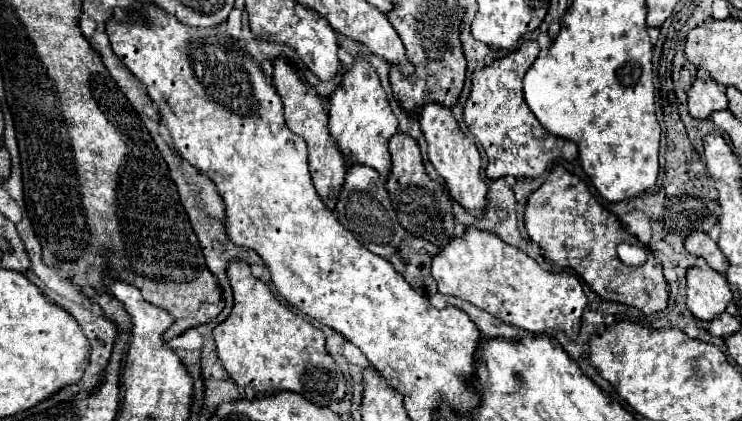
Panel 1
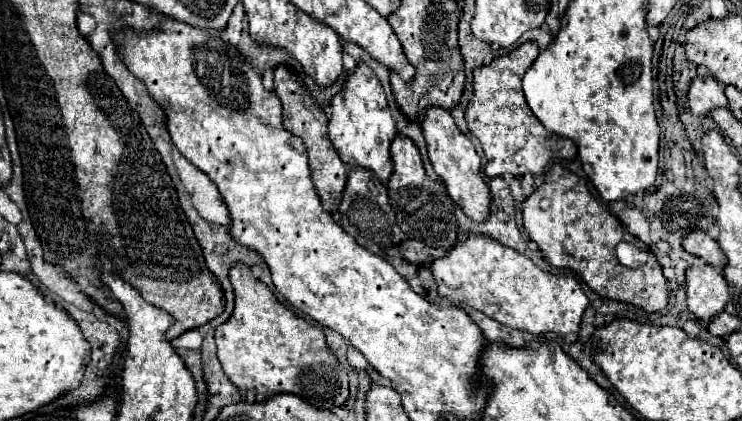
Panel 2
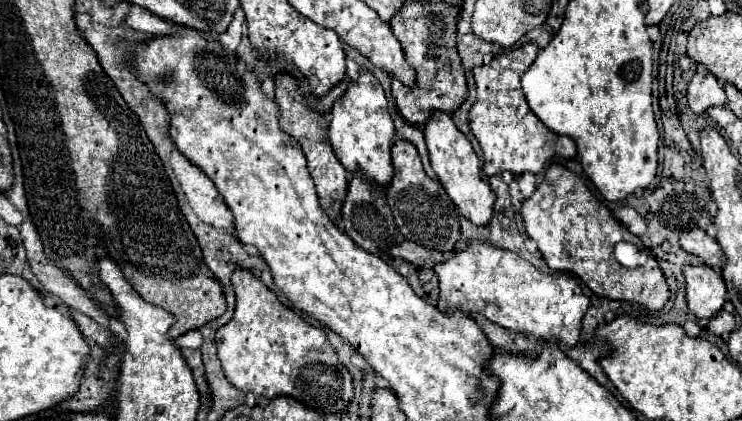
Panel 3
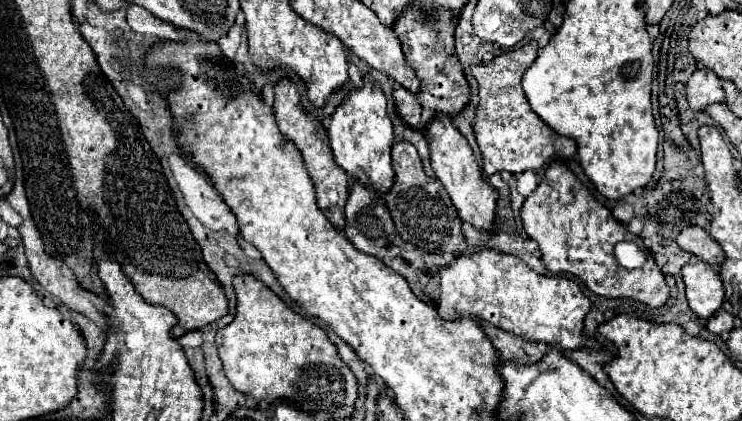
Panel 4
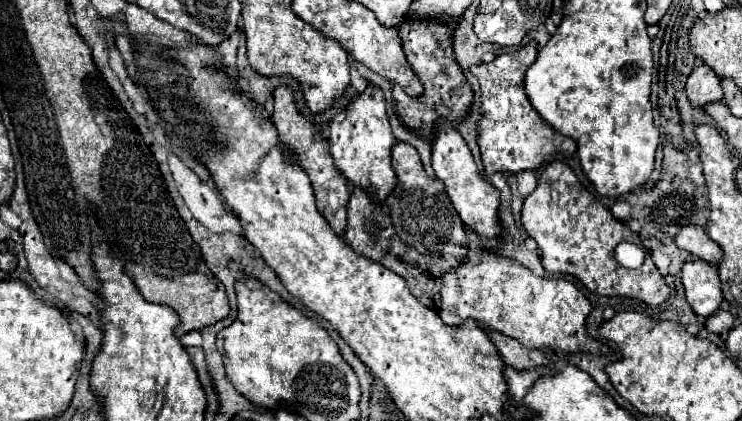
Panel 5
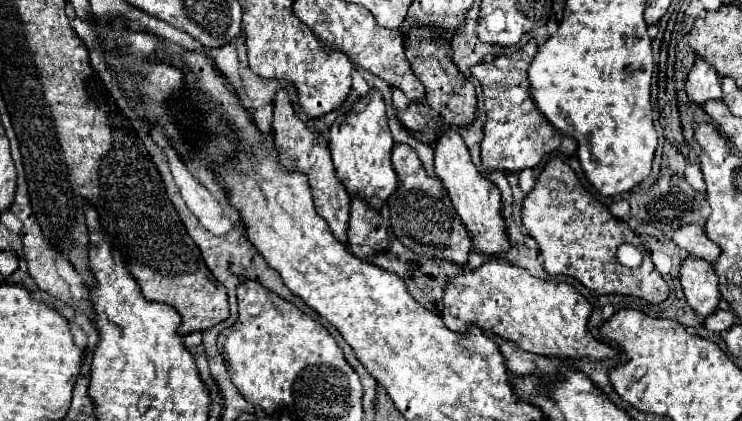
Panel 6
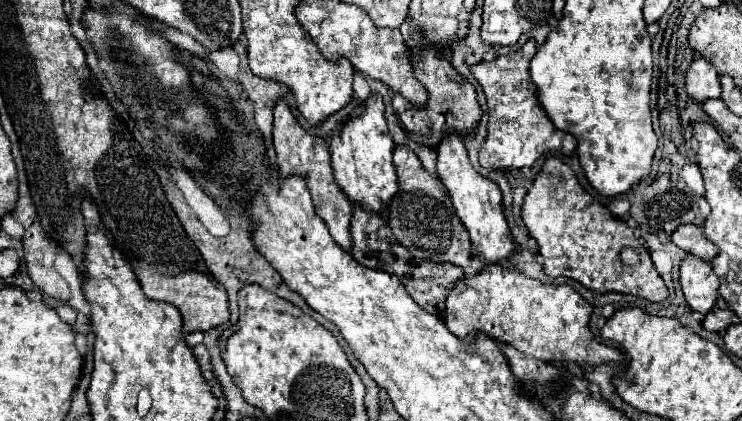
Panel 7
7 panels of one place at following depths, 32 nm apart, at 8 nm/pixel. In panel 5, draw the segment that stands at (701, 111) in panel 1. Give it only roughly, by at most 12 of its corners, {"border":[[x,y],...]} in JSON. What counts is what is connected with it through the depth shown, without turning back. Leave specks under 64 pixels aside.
{"border":[[698,62],[686,80],[696,108],[722,100],[720,78]]}

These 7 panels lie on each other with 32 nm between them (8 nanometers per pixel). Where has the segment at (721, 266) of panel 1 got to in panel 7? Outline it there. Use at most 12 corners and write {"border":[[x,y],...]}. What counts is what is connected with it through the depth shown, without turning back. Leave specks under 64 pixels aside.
{"border":[[682,224],[672,242],[706,262],[718,248],[694,224]]}

